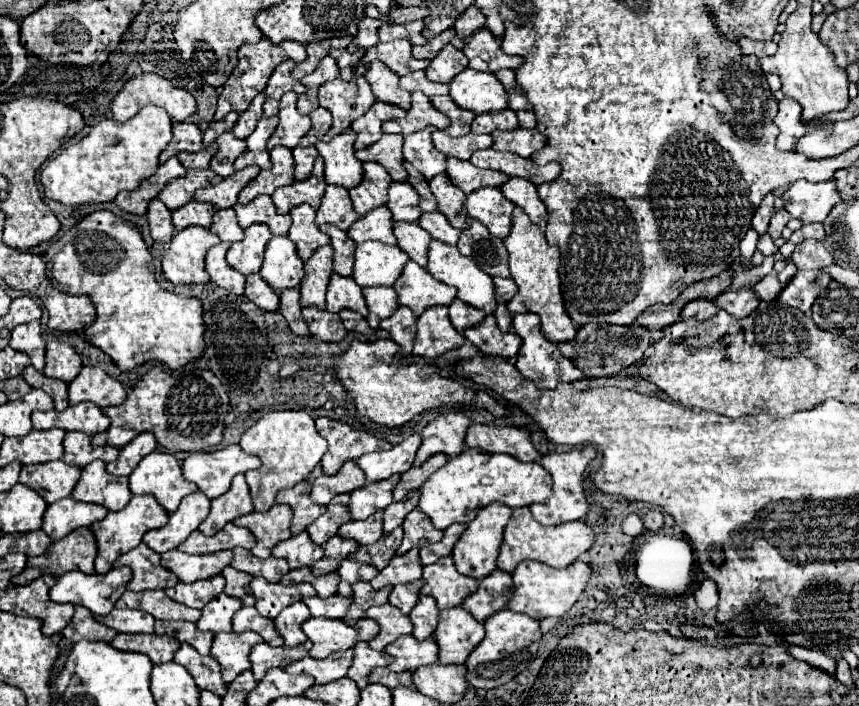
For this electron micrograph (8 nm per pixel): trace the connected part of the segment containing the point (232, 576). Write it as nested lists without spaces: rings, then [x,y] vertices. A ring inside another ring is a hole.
[[[226,566],[226,568],[222,570],[222,576],[226,578],[226,588],[224,588],[224,592],[226,592],[228,596],[240,598],[240,600],[244,602],[244,606],[254,606],[256,600],[254,600],[252,592],[250,592],[250,580],[252,580],[250,574],[240,572],[240,570],[232,568],[232,566]]]

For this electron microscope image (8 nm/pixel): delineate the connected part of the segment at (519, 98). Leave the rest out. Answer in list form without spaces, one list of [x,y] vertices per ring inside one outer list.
[[[510,94],[510,108],[516,110],[532,110],[532,104],[526,100],[524,94]]]

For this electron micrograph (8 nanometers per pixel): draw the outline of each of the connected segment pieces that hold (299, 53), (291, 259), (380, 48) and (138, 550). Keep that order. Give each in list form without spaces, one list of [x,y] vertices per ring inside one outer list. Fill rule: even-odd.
[[[262,38],[258,44],[244,44],[238,50],[238,66],[234,68],[234,72],[230,74],[228,82],[222,86],[220,98],[218,98],[218,110],[216,110],[216,120],[222,120],[228,112],[244,112],[250,102],[256,98],[256,94],[264,92],[266,82],[270,78],[270,74],[274,72],[274,68],[282,62],[282,60],[294,60],[294,62],[304,62],[306,60],[306,48],[302,44],[294,44],[292,40],[286,40],[278,46],[270,44],[266,38]]]
[[[274,236],[270,240],[260,276],[278,294],[286,288],[300,288],[304,280],[304,262],[300,260],[294,242],[288,236]]]
[[[392,40],[392,42],[380,42],[374,48],[366,50],[364,64],[370,64],[372,60],[384,62],[392,72],[398,76],[406,76],[414,70],[426,70],[428,60],[416,60],[412,56],[412,44],[408,40]]]
[[[144,542],[138,544],[134,550],[122,554],[114,566],[130,566],[134,576],[128,584],[128,590],[142,592],[142,590],[164,590],[178,584],[178,576],[160,564],[160,554],[150,550]]]

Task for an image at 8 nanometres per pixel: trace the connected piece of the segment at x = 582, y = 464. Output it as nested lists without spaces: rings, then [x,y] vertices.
[[[586,446],[586,448],[572,448],[566,452],[554,452],[540,460],[540,464],[544,468],[548,468],[548,472],[552,474],[552,480],[554,480],[552,496],[542,504],[530,506],[534,518],[540,524],[564,524],[564,522],[572,522],[572,520],[582,520],[588,514],[588,502],[586,502],[584,488],[582,488],[582,474],[594,458],[596,458],[596,448]]]

